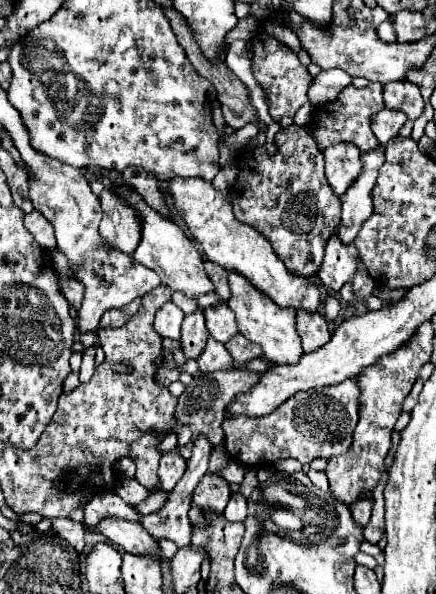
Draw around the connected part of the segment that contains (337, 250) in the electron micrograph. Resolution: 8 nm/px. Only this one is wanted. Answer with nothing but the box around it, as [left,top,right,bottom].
[317,235,359,291]

